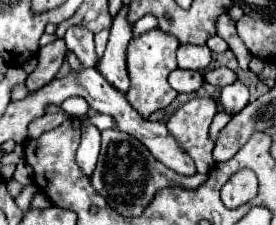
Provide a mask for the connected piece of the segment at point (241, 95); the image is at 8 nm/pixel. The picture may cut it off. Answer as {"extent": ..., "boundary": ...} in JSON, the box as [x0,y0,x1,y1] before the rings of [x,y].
{"extent":[220,79,248,115],"boundary":[[[236,79],[234,83],[222,87],[220,103],[222,103],[224,111],[230,113],[230,115],[242,111],[246,107],[246,103],[248,103],[248,87],[240,79]]]}

